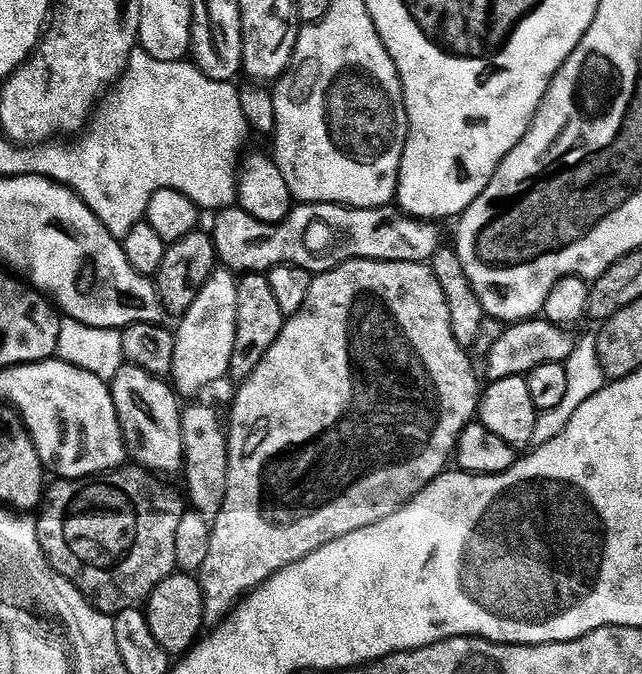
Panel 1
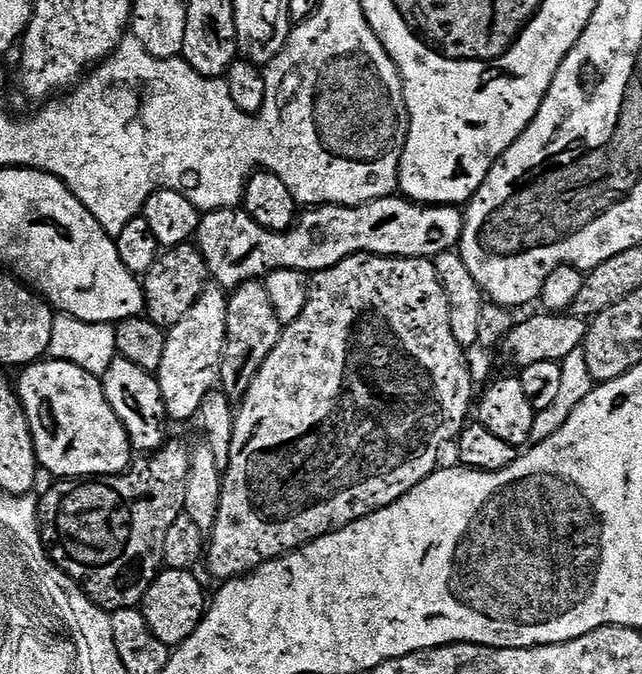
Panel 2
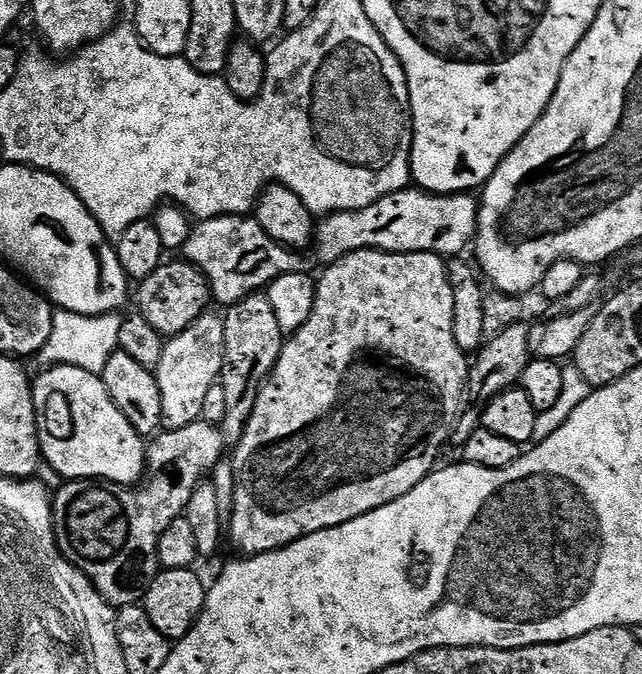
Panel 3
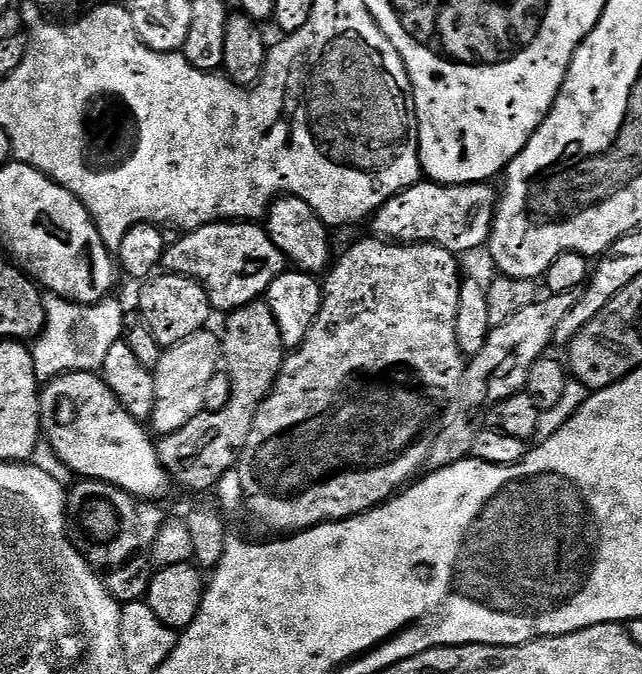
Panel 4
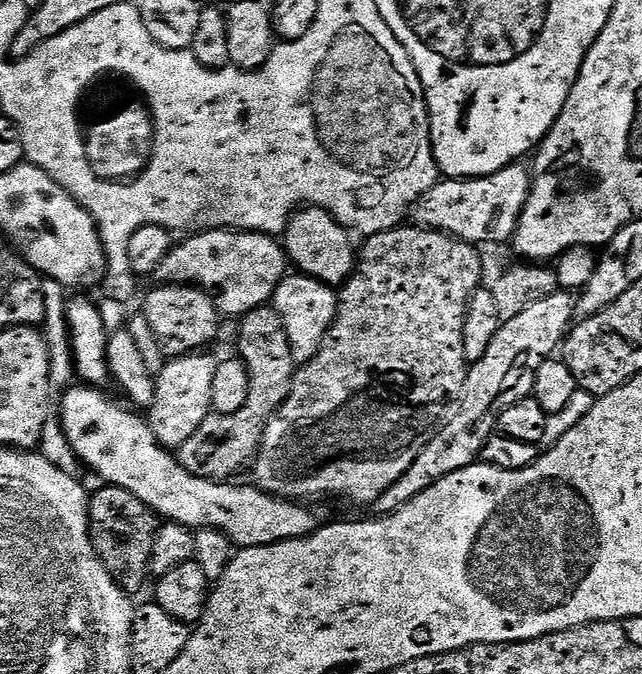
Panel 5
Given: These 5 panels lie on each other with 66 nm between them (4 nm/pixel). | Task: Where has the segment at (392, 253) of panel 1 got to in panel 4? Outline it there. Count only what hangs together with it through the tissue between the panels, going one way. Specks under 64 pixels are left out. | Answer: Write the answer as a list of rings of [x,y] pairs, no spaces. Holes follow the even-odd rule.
[[[421,182],[410,186],[406,190],[402,190],[394,198],[390,198],[386,203],[377,210],[374,215],[371,217],[370,225],[377,237],[381,240],[386,240],[389,242],[399,242],[402,244],[437,244],[450,250],[451,252],[457,254],[463,254],[463,252],[472,252],[475,248],[483,249],[488,243],[488,239],[492,236],[492,223],[496,217],[496,206],[498,203],[498,192],[497,189],[492,189],[493,185],[491,183],[485,182],[482,184],[438,184],[435,182]],[[217,222],[201,228],[185,231],[183,235],[164,250],[163,267],[169,272],[178,272],[197,280],[206,290],[213,309],[227,314],[236,308],[246,306],[252,300],[261,299],[267,293],[270,282],[286,270],[286,258],[278,246],[269,238],[267,231],[256,222]]]

